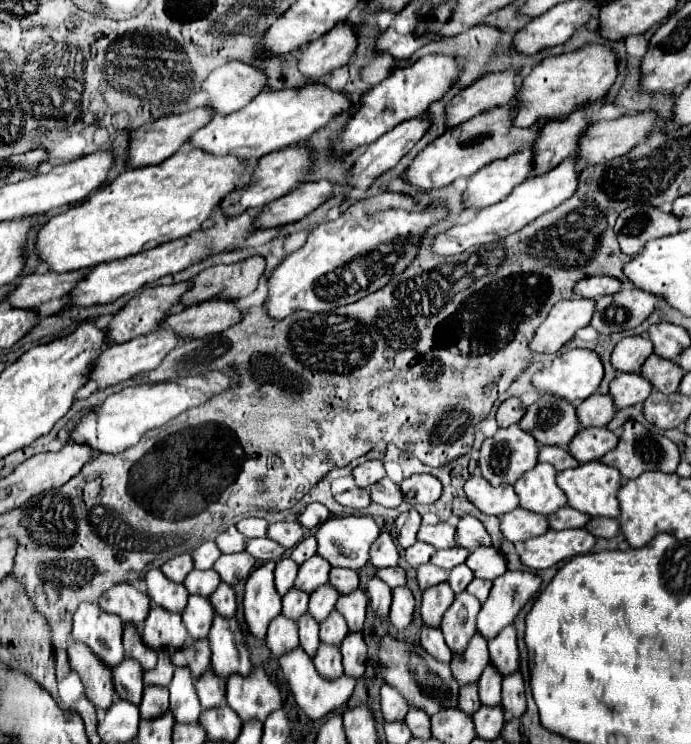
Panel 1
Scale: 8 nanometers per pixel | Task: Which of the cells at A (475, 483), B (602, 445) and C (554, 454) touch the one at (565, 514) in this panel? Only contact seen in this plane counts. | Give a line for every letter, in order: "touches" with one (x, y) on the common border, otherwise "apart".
A: apart
B: apart
C: apart

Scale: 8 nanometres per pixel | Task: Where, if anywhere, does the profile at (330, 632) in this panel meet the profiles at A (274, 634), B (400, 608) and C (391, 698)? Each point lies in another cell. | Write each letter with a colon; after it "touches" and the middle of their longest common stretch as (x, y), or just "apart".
A: apart
B: apart
C: apart

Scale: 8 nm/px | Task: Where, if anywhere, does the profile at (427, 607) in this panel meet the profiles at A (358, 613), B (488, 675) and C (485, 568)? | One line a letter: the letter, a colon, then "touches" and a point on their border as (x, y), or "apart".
A: apart
B: apart
C: apart

